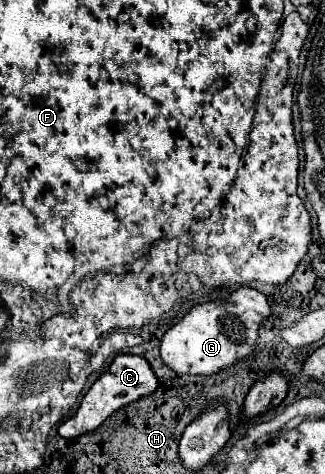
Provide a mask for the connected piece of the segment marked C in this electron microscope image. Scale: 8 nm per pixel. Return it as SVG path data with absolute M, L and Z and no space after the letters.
M119 354L113 364L109 366L109 370L89 388L89 392L85 394L79 410L75 412L75 416L71 416L69 420L65 420L59 426L59 436L63 438L77 438L83 434L93 432L95 428L99 428L103 424L103 420L107 420L113 412L125 408L127 404L143 398L143 396L151 396L155 390L159 388L159 380L153 374L149 362L141 356L131 356L131 354Z

